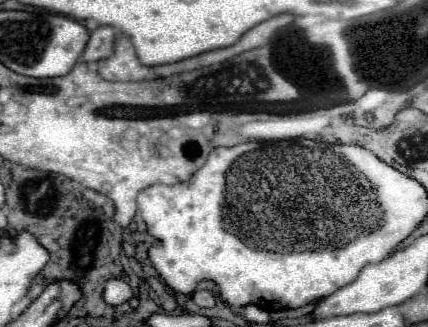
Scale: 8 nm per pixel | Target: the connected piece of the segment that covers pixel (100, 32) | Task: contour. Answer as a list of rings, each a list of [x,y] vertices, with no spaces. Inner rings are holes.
[[[97,27],[91,37],[89,43],[83,51],[83,61],[101,61],[113,55],[113,41],[115,41],[115,33],[113,27]]]

